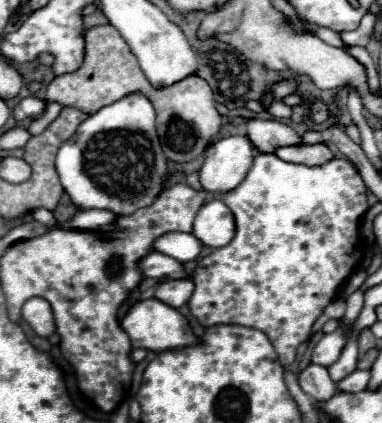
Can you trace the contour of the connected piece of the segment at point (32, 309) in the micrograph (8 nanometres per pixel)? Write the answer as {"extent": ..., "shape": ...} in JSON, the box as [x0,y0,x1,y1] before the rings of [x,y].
{"extent":[22,297,56,337],"shape":[[[40,297],[28,299],[22,307],[22,317],[32,327],[32,331],[40,337],[50,337],[56,329],[52,309],[46,299],[40,299]]]}

